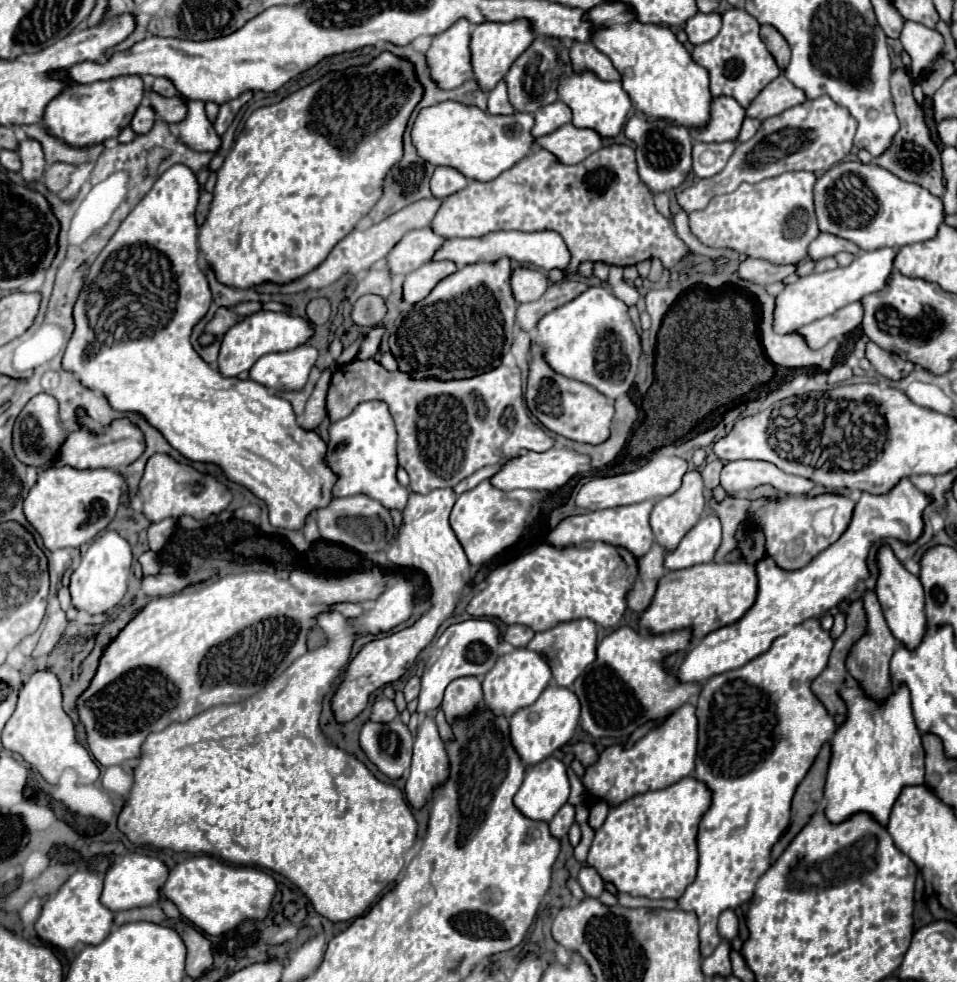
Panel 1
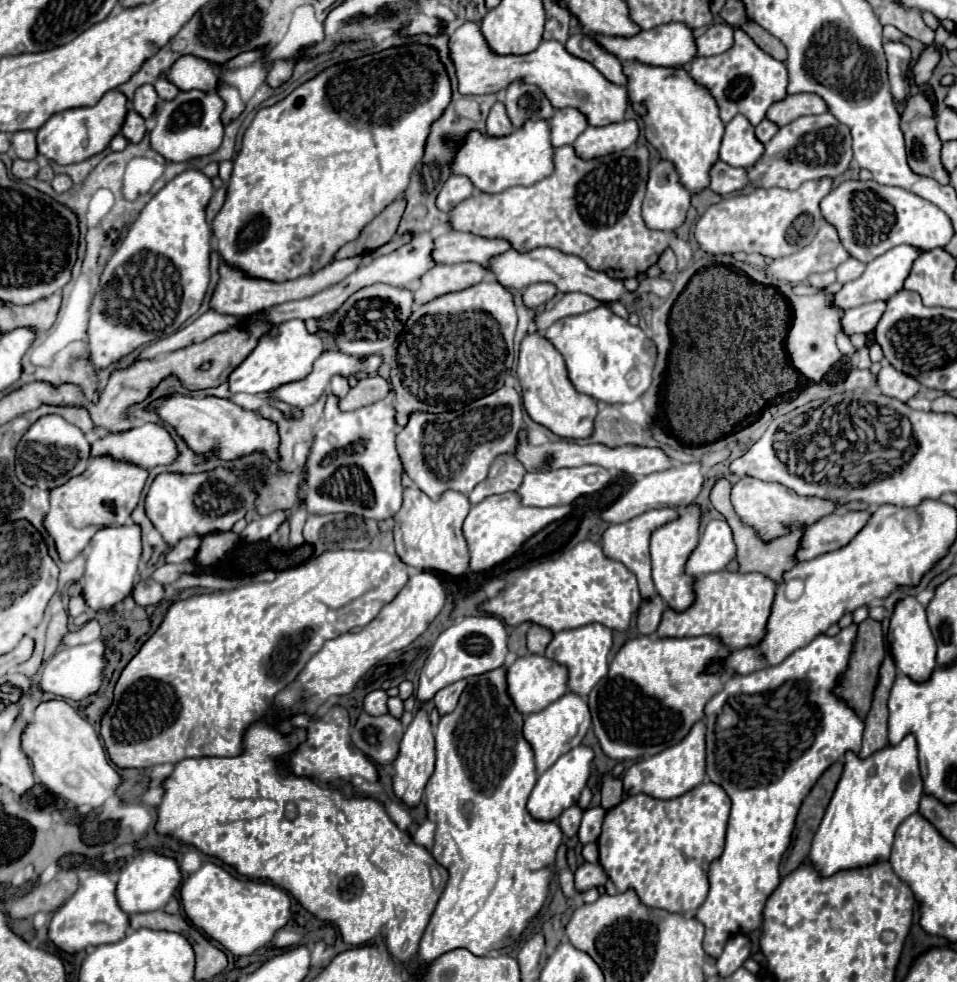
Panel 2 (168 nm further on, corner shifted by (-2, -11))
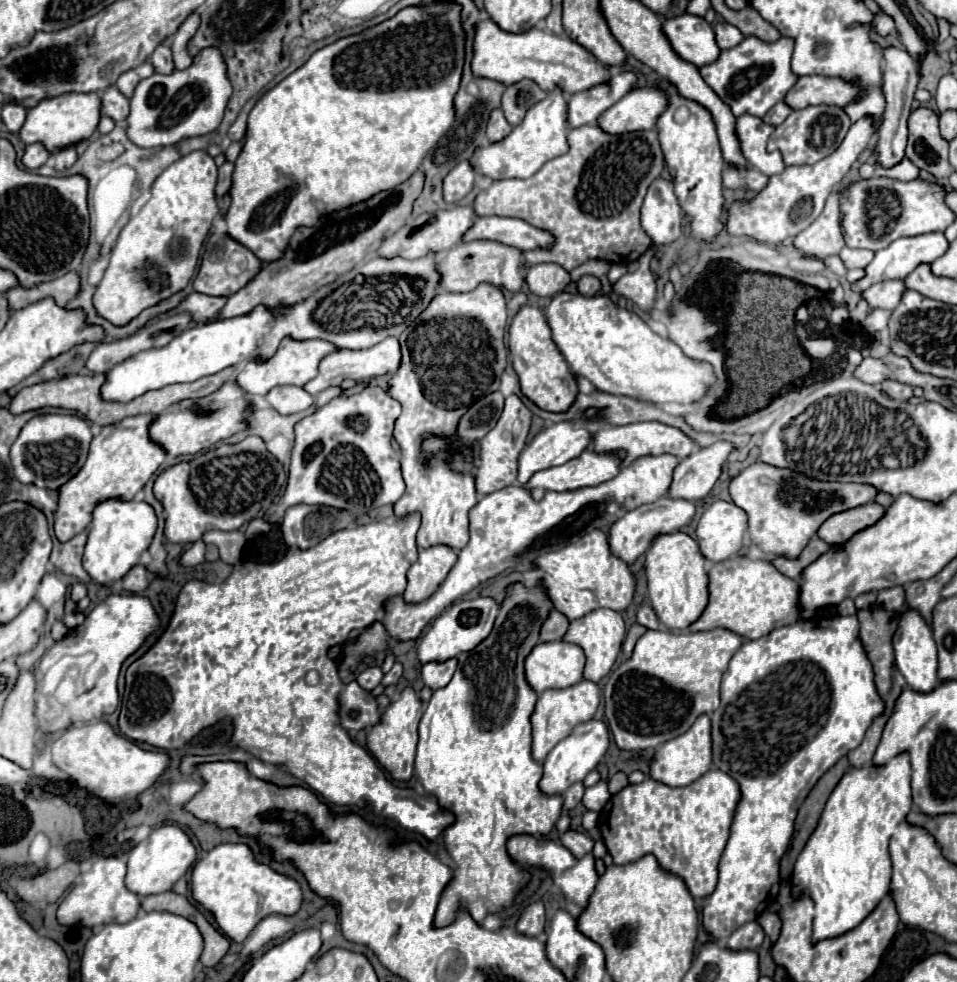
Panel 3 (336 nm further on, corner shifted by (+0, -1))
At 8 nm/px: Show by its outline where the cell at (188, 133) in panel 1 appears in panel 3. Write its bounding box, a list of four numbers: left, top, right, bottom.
[126,48,232,148]

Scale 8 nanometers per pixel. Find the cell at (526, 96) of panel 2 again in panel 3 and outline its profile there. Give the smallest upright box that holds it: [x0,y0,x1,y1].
[502,80,546,126]

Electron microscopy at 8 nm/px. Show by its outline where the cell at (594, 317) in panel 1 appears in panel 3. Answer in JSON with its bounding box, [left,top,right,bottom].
[546,292,716,404]

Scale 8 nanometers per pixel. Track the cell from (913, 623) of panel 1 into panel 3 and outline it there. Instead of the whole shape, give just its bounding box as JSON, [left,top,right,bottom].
[894,610,938,692]

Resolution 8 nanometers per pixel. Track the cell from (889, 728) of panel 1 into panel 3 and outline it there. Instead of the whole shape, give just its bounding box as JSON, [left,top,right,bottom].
[792,754,912,944]

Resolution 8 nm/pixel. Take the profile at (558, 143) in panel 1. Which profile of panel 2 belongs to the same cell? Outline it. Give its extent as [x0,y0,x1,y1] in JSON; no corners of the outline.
[572,120,638,160]

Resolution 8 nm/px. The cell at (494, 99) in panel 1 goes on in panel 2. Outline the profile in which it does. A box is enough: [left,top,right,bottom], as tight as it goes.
[486,102,514,136]

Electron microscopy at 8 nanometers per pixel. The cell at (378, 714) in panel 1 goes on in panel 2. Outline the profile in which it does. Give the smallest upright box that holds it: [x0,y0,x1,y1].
[364,690,388,716]

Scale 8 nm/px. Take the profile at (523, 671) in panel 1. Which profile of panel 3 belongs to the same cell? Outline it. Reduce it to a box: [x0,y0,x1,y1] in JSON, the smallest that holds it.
[526,640,586,694]

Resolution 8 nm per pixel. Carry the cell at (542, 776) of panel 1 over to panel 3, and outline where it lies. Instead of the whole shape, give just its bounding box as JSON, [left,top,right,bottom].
[540,718,610,794]

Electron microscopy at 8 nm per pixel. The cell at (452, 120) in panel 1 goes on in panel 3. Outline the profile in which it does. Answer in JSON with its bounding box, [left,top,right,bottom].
[472,86,568,180]

